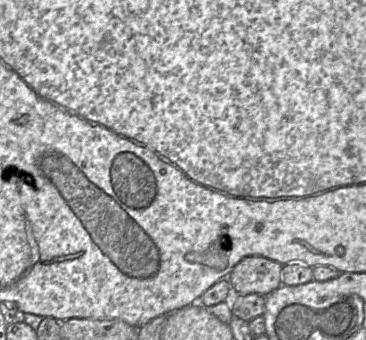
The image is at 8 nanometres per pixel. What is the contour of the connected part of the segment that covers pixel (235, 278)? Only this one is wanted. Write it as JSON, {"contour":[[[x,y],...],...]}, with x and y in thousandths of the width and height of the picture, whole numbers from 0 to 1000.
{"contour":[[[680,753],[645,776],[623,829],[645,868],[705,865],[730,874],[768,832],[773,779],[713,753]]]}

